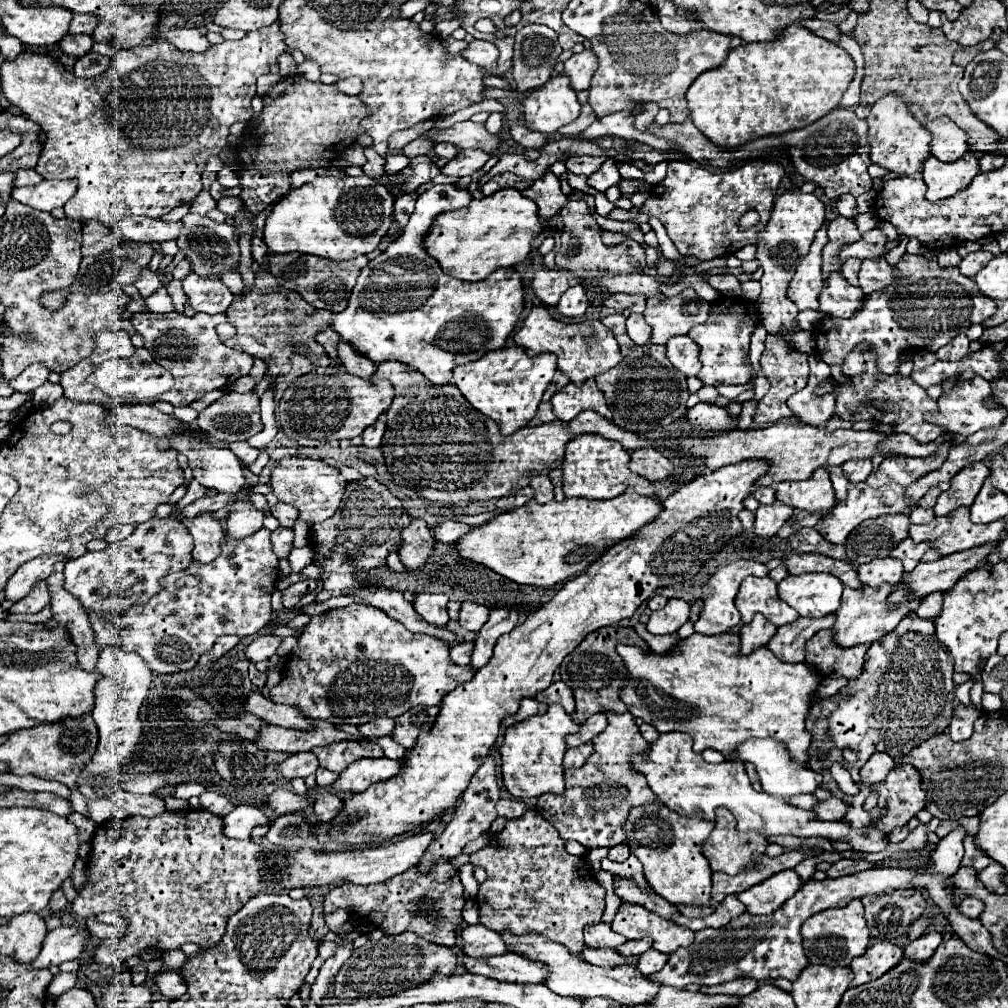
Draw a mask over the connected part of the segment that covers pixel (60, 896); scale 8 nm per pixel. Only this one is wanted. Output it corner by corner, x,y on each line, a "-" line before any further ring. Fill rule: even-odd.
55,890
55,892
53,892
53,898
51,898
51,902
49,902
49,910
55,914
55,912
65,910
65,906
67,906
67,898
65,898
63,890

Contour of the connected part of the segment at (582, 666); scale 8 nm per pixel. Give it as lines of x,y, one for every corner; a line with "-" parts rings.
611,626
611,628
601,628
593,634
589,634
589,638
585,638
581,642
581,646
577,646
569,656
565,656
565,660
561,664
561,678
573,690
573,696
575,696
577,708
575,708
573,718
579,724
583,724
589,716
593,716
597,712
613,712
613,714
629,712
627,704
619,696
623,686
629,682
629,670
625,668
621,656
615,650
617,644
631,644
631,646
637,646
637,648
649,652
647,642
643,638
639,638
639,634
633,628

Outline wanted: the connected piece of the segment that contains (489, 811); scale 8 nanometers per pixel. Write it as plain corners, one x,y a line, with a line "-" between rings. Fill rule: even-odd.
489,754
485,756
481,768
473,774
469,786
465,788
465,792
461,794
461,804
455,808
455,816
453,820
447,824
447,828
443,830
441,838
439,840
433,840
429,844
429,850
423,854
421,862
419,862
419,870
425,872
431,868
431,864
437,860
437,858
455,858
461,854
461,850
475,838
483,836
489,826
495,822
497,818
497,812
495,812
495,804
499,802
499,786
497,786
497,776
495,776
495,758

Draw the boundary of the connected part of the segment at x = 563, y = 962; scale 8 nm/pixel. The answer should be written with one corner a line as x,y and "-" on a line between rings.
501,934
505,938
505,944
509,946
511,952
523,954
525,958
545,962
549,966
549,980
545,984
549,990
553,990
559,996
581,996
581,998
591,998
591,996
607,996
617,1000
619,1004
635,1004
635,1002
645,1002
643,998
653,998
653,994
659,990
659,984
649,982
635,966
619,966
619,968
599,968
593,966
577,956
571,956
567,950
563,950
561,944
555,944
547,938
541,938
539,934
527,934
525,938
511,938
511,934

